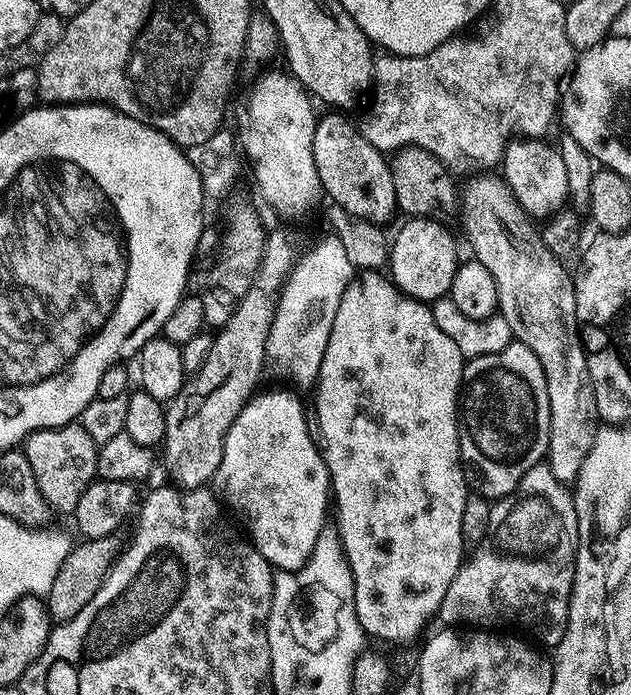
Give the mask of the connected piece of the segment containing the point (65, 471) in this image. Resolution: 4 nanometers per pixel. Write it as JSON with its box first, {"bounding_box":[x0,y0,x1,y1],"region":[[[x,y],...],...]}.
{"bounding_box":[22,422,97,513],"region":[[[78,422],[63,424],[61,428],[41,428],[40,431],[28,435],[22,451],[30,462],[39,490],[52,510],[57,513],[75,513],[78,498],[82,498],[92,481],[97,479],[97,447],[90,434],[86,434],[86,430]]]}

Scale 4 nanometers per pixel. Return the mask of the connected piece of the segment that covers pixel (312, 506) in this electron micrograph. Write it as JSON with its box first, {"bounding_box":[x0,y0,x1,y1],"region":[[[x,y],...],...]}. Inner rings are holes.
{"bounding_box":[210,391,330,572],"region":[[[261,391],[259,394],[253,395],[252,399],[249,400],[248,405],[240,411],[238,414],[238,418],[234,418],[234,422],[230,426],[230,430],[226,434],[226,442],[224,443],[224,449],[222,450],[222,462],[218,462],[218,470],[212,475],[211,481],[210,481],[210,488],[211,491],[215,492],[221,505],[225,509],[231,510],[233,508],[234,511],[237,512],[238,515],[241,516],[242,519],[244,519],[244,524],[246,527],[248,527],[248,532],[246,531],[247,539],[255,546],[255,548],[258,550],[258,554],[262,554],[262,558],[266,558],[266,562],[270,565],[272,565],[273,569],[282,571],[282,572],[296,572],[299,570],[300,567],[302,567],[305,562],[308,561],[312,557],[312,551],[314,550],[314,546],[316,545],[316,542],[318,540],[318,534],[320,533],[321,529],[323,529],[326,526],[326,520],[324,520],[324,515],[329,515],[330,512],[330,481],[328,478],[328,468],[326,465],[324,465],[324,458],[321,452],[321,449],[318,447],[317,441],[314,439],[312,441],[312,436],[310,433],[308,433],[308,424],[310,428],[310,420],[308,417],[308,420],[306,417],[304,417],[304,408],[302,405],[300,405],[299,400],[291,396],[288,392],[264,392]]]}

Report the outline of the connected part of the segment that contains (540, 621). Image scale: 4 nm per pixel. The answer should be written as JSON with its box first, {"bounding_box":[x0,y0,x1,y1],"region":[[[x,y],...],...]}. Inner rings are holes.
{"bounding_box":[439,462,579,646],"region":[[[546,462],[534,465],[526,470],[522,482],[518,482],[510,495],[492,504],[486,538],[467,553],[458,574],[454,574],[454,582],[450,582],[450,590],[446,590],[446,598],[440,603],[439,623],[471,626],[476,630],[511,630],[529,641],[541,640],[548,646],[562,642],[562,634],[568,629],[579,541],[578,514],[569,485],[559,480]]]}

